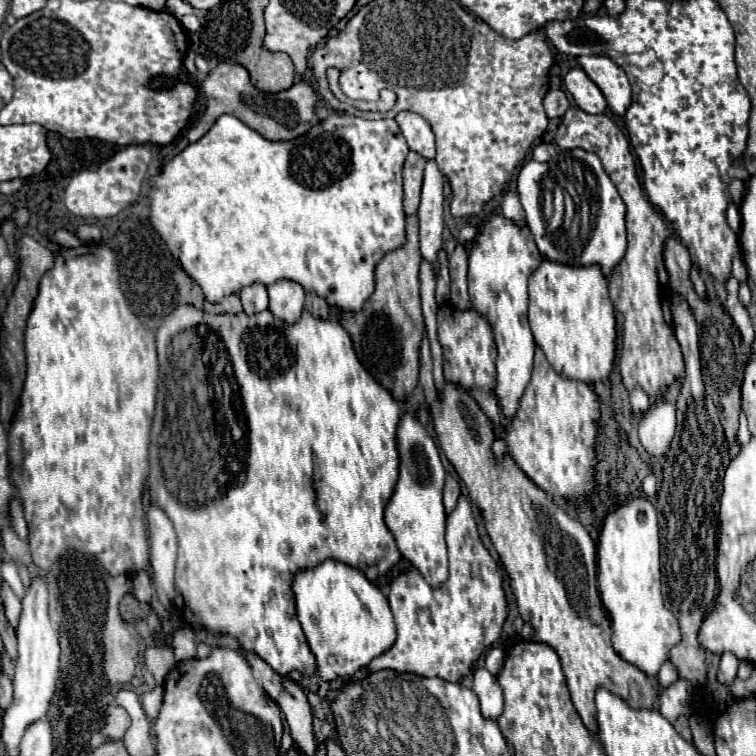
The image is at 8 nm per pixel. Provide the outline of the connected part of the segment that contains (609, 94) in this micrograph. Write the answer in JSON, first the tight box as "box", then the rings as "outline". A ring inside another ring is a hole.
{"box":[578,56,630,116],"outline":[[[580,56],[578,64],[602,90],[612,112],[624,116],[630,106],[630,82],[626,72],[608,56]]]}

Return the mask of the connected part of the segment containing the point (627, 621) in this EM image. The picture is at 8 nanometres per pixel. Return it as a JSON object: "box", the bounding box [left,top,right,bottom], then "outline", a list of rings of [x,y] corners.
{"box":[598,496,680,676],"outline":[[[644,496],[628,498],[622,506],[604,520],[598,538],[598,592],[604,608],[612,618],[612,642],[614,650],[630,664],[640,668],[646,676],[656,676],[660,666],[668,660],[672,646],[680,644],[680,622],[664,608],[663,598],[656,598],[656,564],[660,566],[660,544],[658,544],[658,522],[652,502]]]}

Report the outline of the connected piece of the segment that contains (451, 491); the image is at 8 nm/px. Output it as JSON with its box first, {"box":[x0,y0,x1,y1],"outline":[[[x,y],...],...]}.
{"box":[444,474,460,514],"outline":[[[448,474],[448,476],[446,476],[446,484],[444,484],[444,510],[446,510],[446,514],[450,514],[450,512],[454,510],[458,496],[460,496],[460,486],[458,486],[458,482]]]}

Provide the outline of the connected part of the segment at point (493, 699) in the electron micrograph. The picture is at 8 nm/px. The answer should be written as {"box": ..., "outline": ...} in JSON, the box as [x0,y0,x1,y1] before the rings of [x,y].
{"box":[472,668,504,718],"outline":[[[486,668],[474,670],[472,690],[480,698],[482,714],[486,718],[498,718],[502,714],[504,698],[502,698],[502,690],[500,690],[500,684],[498,684],[498,680],[496,680],[494,674],[490,674]]]}

